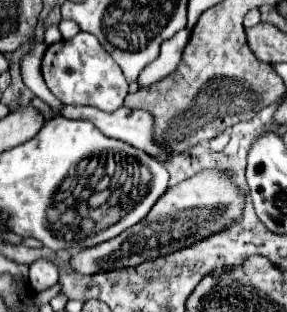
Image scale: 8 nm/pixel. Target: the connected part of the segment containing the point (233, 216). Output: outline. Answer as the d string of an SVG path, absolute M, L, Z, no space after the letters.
M200 171L198 175L168 189L166 195L162 195L162 199L154 205L154 211L150 211L150 215L146 215L138 227L130 227L126 235L118 235L112 241L100 243L98 247L82 249L72 257L70 263L74 271L82 275L134 267L146 259L156 259L158 255L170 255L172 251L190 247L194 241L230 227L242 217L242 207L242 195L236 191L236 187L232 187L230 179L224 173Z

